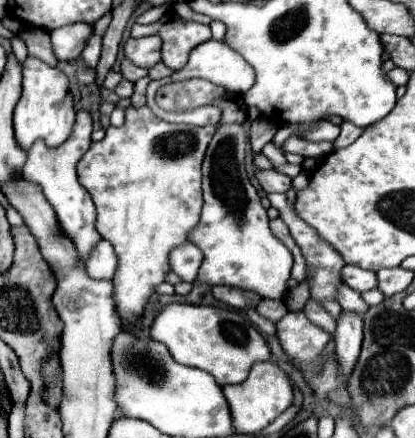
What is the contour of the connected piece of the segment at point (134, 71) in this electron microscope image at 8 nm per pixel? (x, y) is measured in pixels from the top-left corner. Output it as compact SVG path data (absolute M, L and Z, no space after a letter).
M123 59L123 63L121 63L121 73L123 73L123 77L125 77L127 81L135 83L137 79L141 79L141 77L145 77L145 75L147 75L147 69L141 69L141 67L133 65L131 61Z

